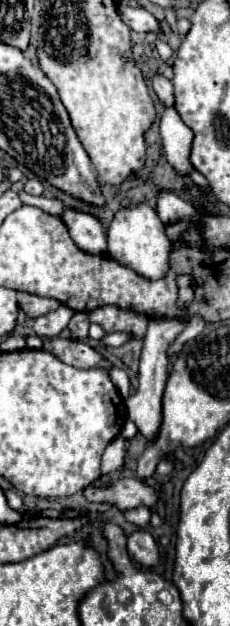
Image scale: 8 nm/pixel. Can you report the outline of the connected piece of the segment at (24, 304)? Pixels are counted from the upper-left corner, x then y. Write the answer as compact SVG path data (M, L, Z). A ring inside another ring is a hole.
M17 292L17 302L19 302L19 308L31 318L57 310L57 306L59 306L57 300L53 300L53 298L41 298L41 296L33 296L27 292Z

